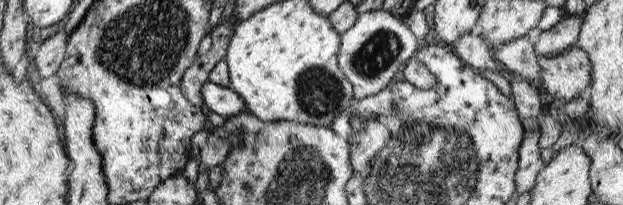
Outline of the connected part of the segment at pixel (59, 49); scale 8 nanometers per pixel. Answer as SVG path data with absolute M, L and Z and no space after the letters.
M60 30L37 43L31 62L39 69L41 77L49 77L59 69L64 58L67 38L67 33Z

